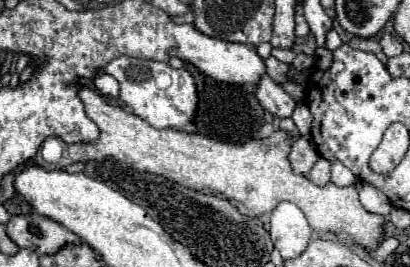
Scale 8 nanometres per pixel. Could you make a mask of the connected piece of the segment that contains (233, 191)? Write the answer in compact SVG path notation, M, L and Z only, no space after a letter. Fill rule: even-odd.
M78 87L78 97L86 107L86 115L98 125L100 137L90 143L62 143L64 157L58 165L52 167L60 169L64 165L90 159L114 159L136 171L156 173L184 187L220 195L228 199L234 207L238 207L242 215L248 217L260 217L264 213L270 213L276 203L292 201L302 209L314 231L346 233L356 239L360 247L378 243L382 237L384 217L368 213L360 205L356 187L336 187L334 183L318 187L304 175L292 173L286 157L290 151L290 135L284 131L276 131L268 139L228 143L222 139L190 135L176 129L154 129L134 113L126 113L122 107L110 105L102 95L98 95L90 87Z

